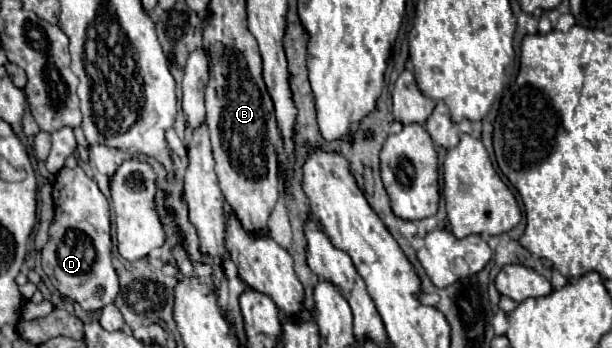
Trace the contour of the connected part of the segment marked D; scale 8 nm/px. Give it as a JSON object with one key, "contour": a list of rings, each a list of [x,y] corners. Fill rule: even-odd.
{"contour":[[[76,166],[74,170],[62,168],[54,180],[54,208],[56,208],[56,218],[50,226],[50,240],[48,244],[42,248],[42,268],[48,274],[48,278],[52,280],[52,284],[60,290],[60,294],[64,294],[66,298],[78,302],[84,310],[88,312],[96,312],[102,310],[104,306],[112,304],[120,292],[120,284],[118,284],[118,274],[112,266],[112,238],[110,238],[110,208],[108,208],[108,200],[104,198],[104,194],[100,192],[98,184],[88,178],[84,174],[84,170],[80,166]]]}

